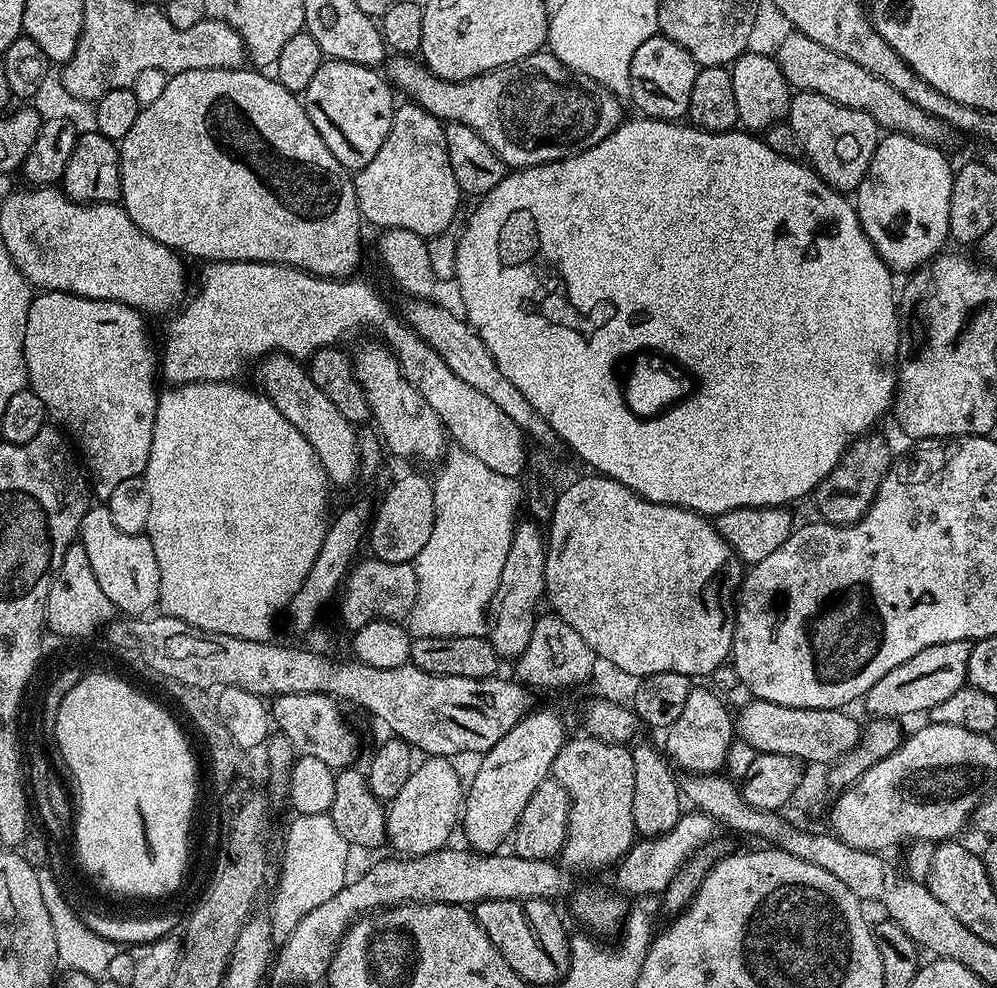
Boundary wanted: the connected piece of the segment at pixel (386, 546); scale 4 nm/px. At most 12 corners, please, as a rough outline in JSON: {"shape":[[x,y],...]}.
{"shape":[[399,475],[369,527],[371,555],[415,561],[436,517],[431,479]]}

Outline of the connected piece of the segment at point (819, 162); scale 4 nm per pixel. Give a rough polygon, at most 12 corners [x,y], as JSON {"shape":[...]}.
{"shape":[[797,91],[786,122],[803,159],[855,193],[882,135],[875,118]]}

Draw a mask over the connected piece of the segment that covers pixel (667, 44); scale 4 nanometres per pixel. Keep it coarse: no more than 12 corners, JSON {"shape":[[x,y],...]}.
{"shape":[[657,34],[634,50],[630,100],[654,120],[687,117],[698,71]]}

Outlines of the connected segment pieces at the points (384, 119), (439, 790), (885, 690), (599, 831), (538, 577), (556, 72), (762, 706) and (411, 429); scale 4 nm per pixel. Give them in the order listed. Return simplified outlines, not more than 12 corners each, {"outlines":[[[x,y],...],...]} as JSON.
{"outlines":[[[325,59],[302,94],[349,170],[390,134],[394,92],[376,68]],[[428,756],[386,808],[401,857],[445,847],[465,785],[451,759]],[[972,644],[918,650],[862,698],[872,718],[927,714],[968,684]],[[569,739],[564,787],[568,870],[611,869],[637,839],[634,758]],[[517,519],[486,609],[496,655],[526,650],[545,599],[546,532]],[[548,50],[469,80],[399,54],[386,76],[512,170],[611,134],[621,97]],[[755,698],[735,717],[753,753],[831,766],[860,741],[839,708]],[[377,342],[352,356],[387,451],[435,465],[444,423]]]}

